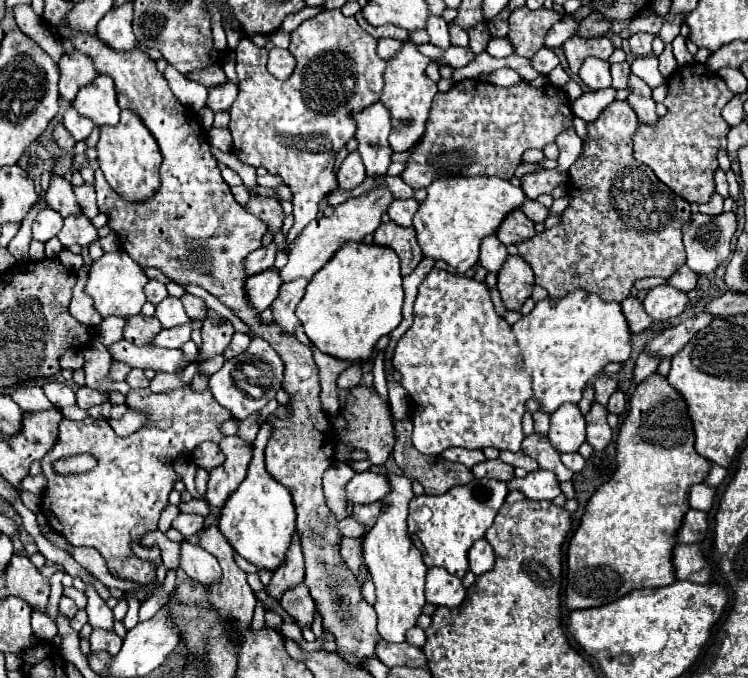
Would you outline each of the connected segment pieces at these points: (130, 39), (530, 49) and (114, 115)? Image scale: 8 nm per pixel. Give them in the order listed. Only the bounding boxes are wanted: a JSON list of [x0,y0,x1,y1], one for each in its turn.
[[97,3,139,51],[507,7,563,59],[73,75,119,125]]

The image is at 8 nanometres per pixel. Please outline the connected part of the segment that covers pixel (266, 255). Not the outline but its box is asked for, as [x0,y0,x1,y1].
[245,243,279,275]

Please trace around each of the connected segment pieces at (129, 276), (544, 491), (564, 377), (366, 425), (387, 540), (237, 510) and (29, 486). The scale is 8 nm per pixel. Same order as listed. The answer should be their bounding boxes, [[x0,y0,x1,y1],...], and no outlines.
[[85,251,147,317],[507,469,561,499],[513,291,631,413],[339,385,395,467],[363,475,427,643],[219,423,295,571],[23,473,47,495]]

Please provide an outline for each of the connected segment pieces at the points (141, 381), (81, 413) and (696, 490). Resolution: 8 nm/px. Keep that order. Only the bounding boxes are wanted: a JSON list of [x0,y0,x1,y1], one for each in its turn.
[[125,369,149,389],[60,405,88,421],[689,485,715,511]]

